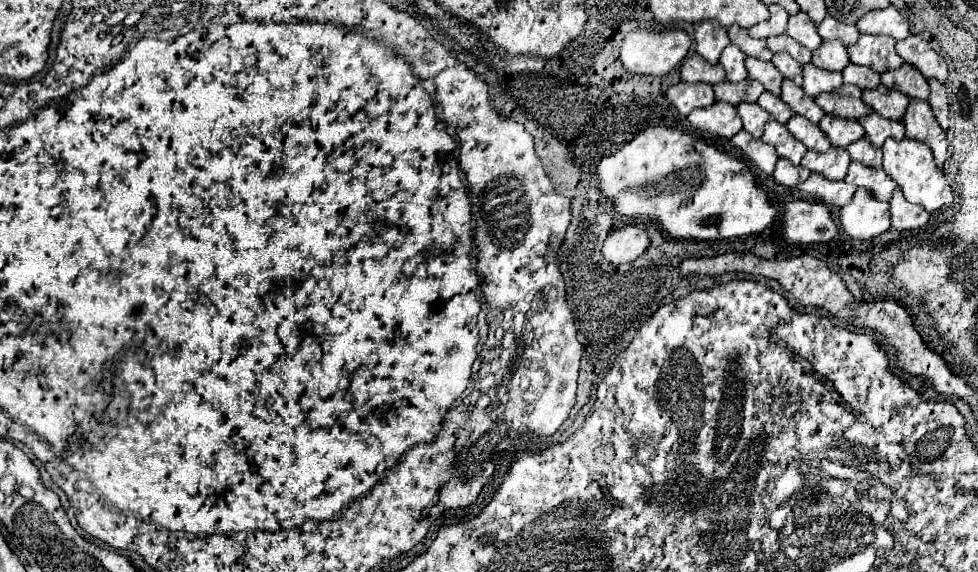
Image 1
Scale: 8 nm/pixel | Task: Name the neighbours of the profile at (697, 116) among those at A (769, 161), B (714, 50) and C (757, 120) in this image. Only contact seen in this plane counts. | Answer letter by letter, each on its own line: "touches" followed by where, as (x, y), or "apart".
A: touches (736, 133)
B: apart
C: touches (740, 117)

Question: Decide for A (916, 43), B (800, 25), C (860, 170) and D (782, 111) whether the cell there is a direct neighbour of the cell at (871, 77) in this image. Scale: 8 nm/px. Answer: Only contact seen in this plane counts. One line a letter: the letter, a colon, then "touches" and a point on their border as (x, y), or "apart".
A: apart
B: apart
C: apart
D: apart

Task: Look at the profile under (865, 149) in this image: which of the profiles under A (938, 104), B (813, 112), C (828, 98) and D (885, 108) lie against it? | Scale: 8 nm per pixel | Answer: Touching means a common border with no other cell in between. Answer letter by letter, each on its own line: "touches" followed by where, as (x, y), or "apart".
A: apart
B: apart
C: apart
D: apart

